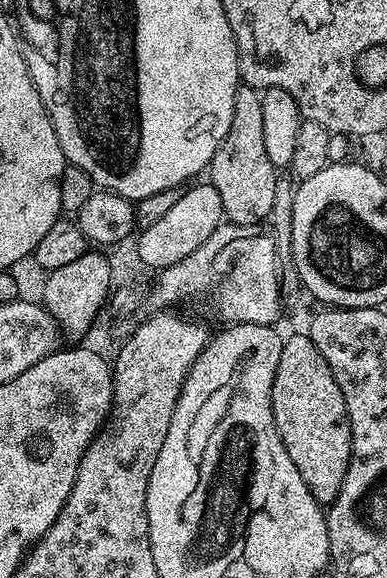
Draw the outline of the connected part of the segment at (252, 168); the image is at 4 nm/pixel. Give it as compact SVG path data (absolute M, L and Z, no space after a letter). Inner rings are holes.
M249 86L239 87L236 94L236 106L232 114L232 126L228 126L228 134L222 139L222 144L216 150L208 169L209 183L213 184L216 194L220 194L223 217L231 224L258 226L258 223L262 224L267 219L272 210L279 173L264 150L264 121L260 110L261 105L262 92L259 89Z

